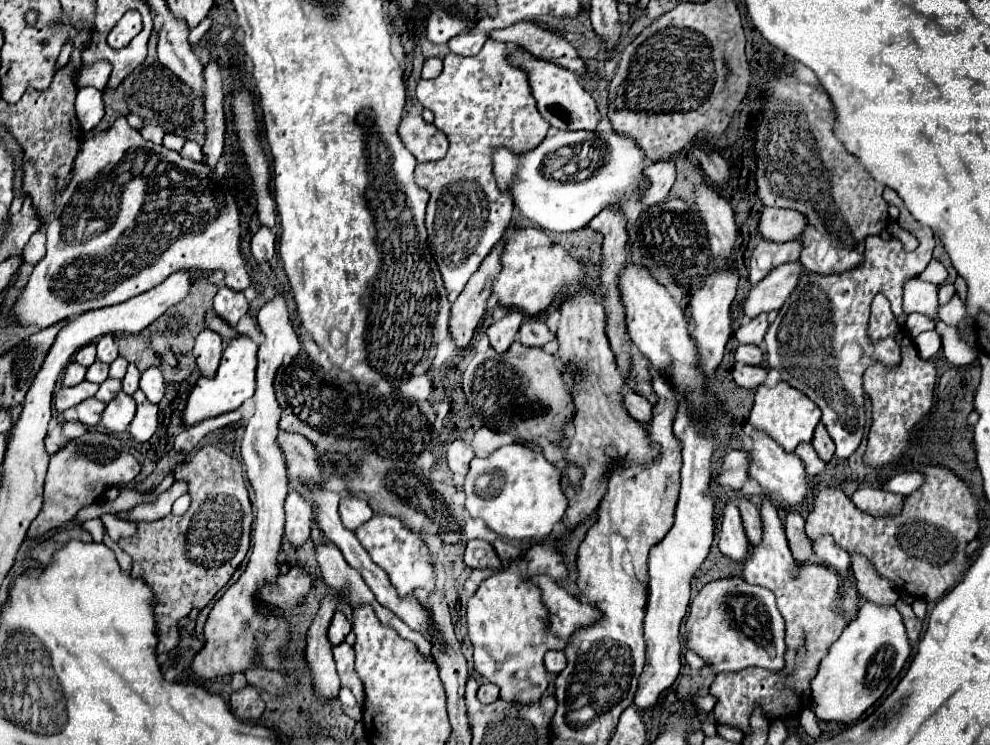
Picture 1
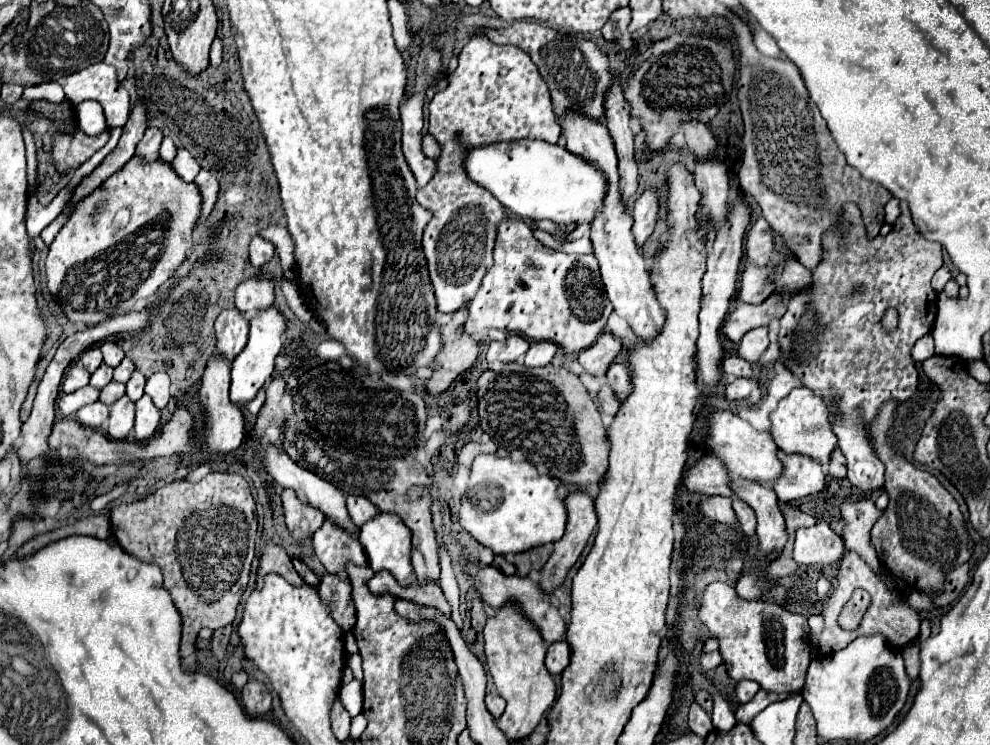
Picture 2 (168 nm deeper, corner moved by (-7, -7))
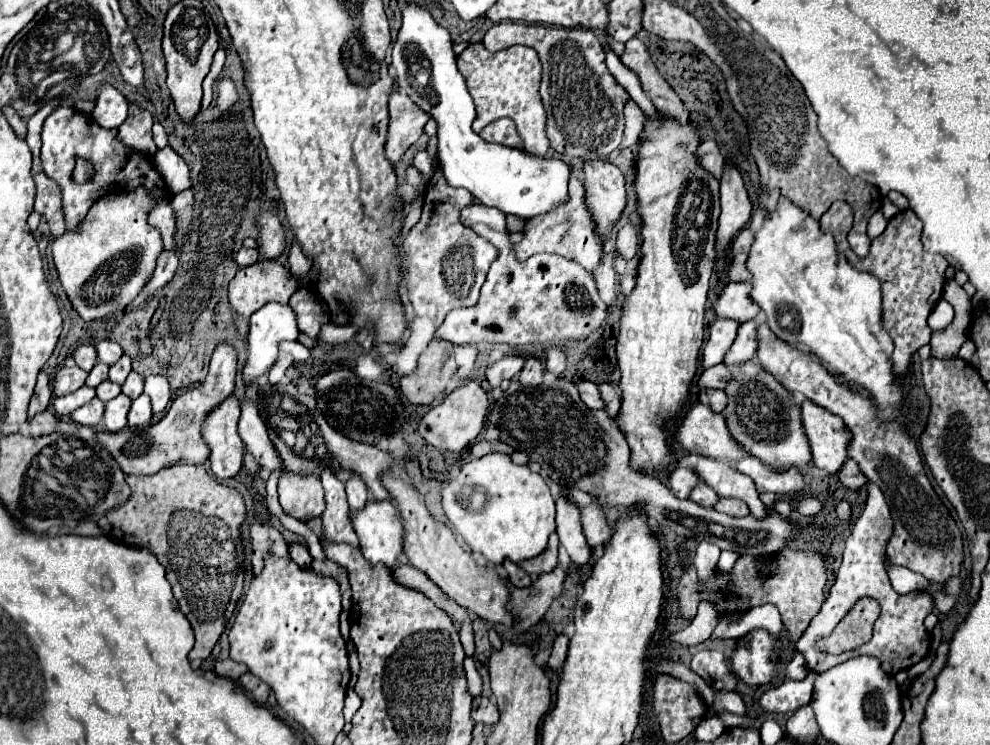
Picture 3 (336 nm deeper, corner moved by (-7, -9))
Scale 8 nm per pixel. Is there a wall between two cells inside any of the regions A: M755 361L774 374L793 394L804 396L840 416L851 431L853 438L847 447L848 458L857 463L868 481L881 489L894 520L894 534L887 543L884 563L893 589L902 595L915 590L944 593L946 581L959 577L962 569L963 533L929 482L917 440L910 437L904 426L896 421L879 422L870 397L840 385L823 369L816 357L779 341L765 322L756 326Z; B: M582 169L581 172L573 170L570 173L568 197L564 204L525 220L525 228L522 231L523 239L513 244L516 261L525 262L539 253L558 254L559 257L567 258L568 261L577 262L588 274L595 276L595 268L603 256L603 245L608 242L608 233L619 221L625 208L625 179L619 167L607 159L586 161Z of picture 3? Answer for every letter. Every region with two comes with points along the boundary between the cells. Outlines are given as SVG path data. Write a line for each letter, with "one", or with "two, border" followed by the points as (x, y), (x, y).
A: two, border (885, 562), (891, 565), (901, 565), (929, 579), (945, 583)
B: two, border (579, 172), (578, 176), (585, 191), (586, 206), (590, 211), (595, 228), (604, 242)

